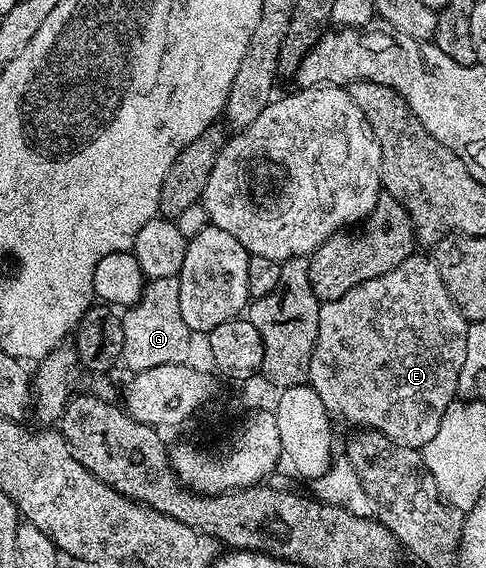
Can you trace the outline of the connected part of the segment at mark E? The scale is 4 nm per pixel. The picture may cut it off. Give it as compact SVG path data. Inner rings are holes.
M415 255L404 259L400 267L388 271L388 275L380 275L376 279L368 279L368 283L360 283L360 287L352 287L348 295L340 295L340 299L321 302L320 323L316 335L316 347L312 351L312 363L310 364L309 386L313 388L320 399L323 400L331 418L342 421L351 421L354 427L365 427L382 433L388 439L392 439L401 445L407 445L416 450L421 450L440 431L440 419L444 419L444 411L459 396L458 380L462 377L462 369L467 368L466 352L468 351L468 322L456 307L452 295L448 295L448 287L444 287L444 279L440 279L440 271L436 263L429 256Z

